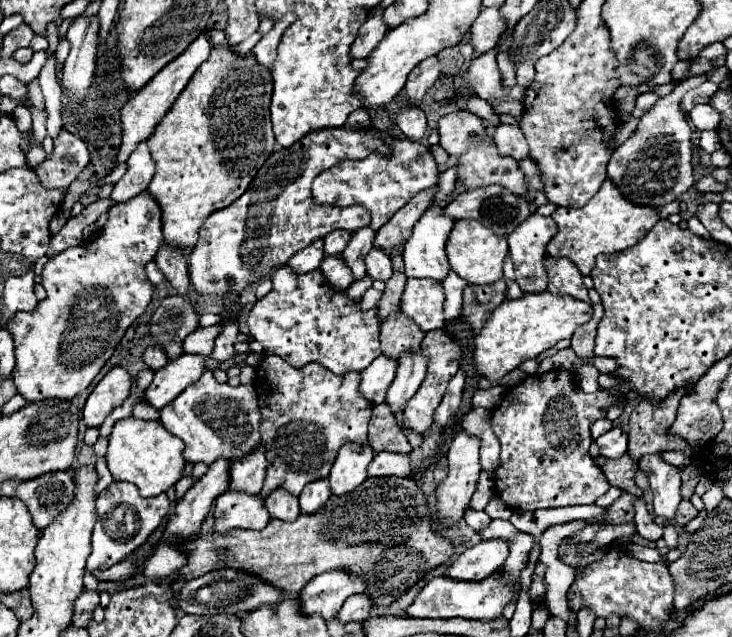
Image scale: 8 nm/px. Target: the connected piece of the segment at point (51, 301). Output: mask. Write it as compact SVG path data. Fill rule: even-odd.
M141 192L127 202L115 204L107 212L107 222L95 240L83 240L79 246L67 248L49 258L41 272L41 284L47 290L47 298L41 300L33 312L15 312L7 320L7 332L13 336L17 358L11 380L27 402L47 398L71 400L91 384L91 380L111 358L125 330L145 312L147 304L151 302L153 286L147 280L145 264L153 260L161 242L161 210L157 202L147 196L147 192Z

